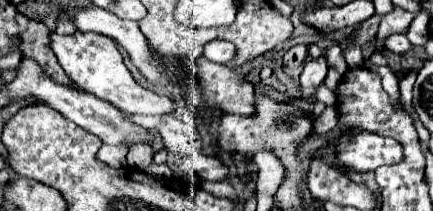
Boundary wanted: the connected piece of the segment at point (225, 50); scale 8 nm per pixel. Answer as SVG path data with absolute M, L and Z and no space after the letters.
M212 40L204 48L204 56L210 62L230 62L236 54L236 48L226 40Z

